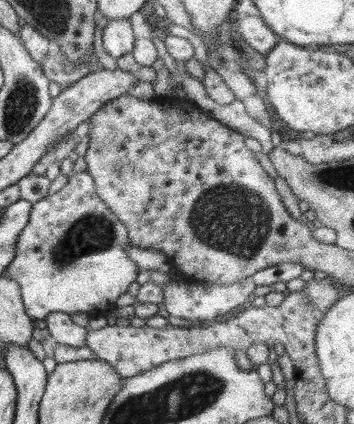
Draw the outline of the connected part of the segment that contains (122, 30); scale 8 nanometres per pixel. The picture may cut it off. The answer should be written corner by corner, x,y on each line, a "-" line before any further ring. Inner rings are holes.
112,19
103,29
103,46
114,59
131,53
136,39
129,19

